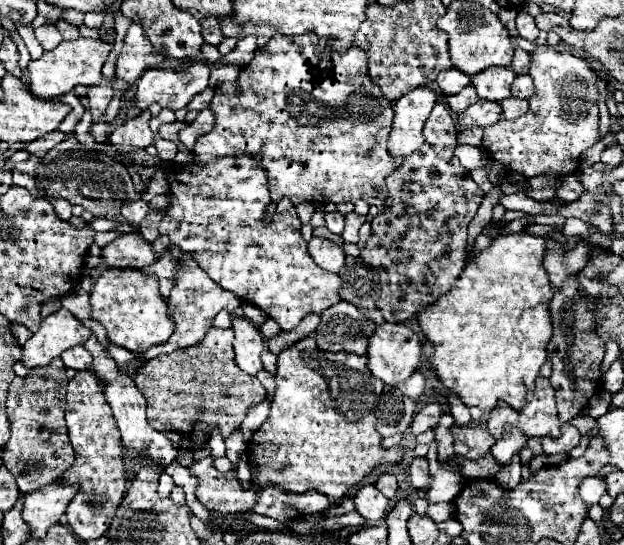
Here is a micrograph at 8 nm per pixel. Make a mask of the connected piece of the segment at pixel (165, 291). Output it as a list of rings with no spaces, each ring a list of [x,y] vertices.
[[[163,253],[159,259],[155,259],[155,265],[143,269],[143,273],[153,271],[157,275],[159,285],[161,285],[161,295],[165,299],[169,297],[171,287],[173,287],[173,271],[175,271],[175,265],[177,265],[177,259],[173,259],[169,253]]]

